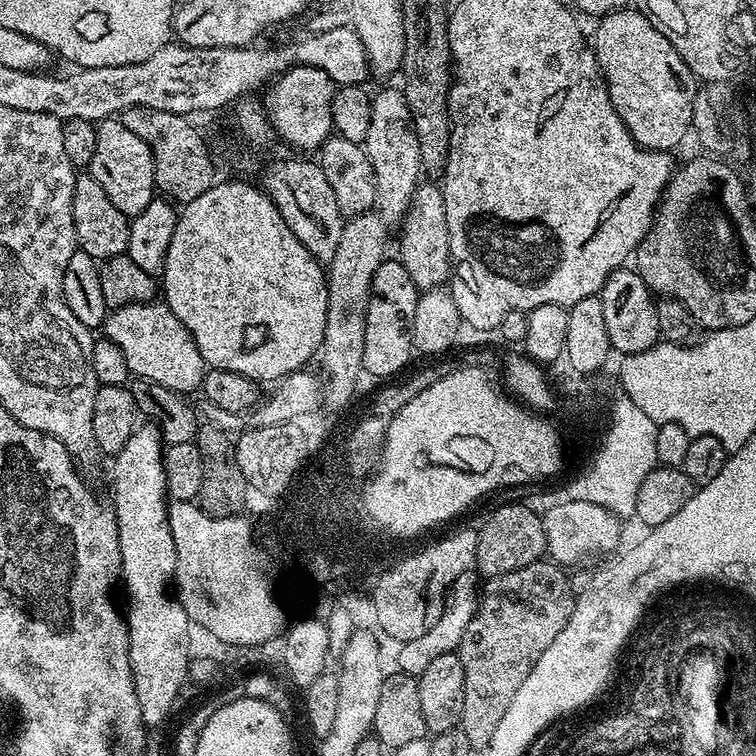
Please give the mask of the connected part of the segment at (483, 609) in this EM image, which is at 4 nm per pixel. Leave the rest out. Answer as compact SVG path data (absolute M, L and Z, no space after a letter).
M541 558L530 566L522 566L522 570L510 570L510 574L491 577L483 585L480 605L466 634L462 634L462 642L458 649L462 674L466 674L466 698L462 698L462 718L458 727L464 731L466 738L470 738L473 749L485 748L490 738L494 738L494 730L498 730L514 694L518 694L522 682L526 682L538 658L546 654L550 642L554 642L554 638L562 634L562 626L570 622L577 593L574 588L572 592L572 584L564 572L567 571L560 564Z

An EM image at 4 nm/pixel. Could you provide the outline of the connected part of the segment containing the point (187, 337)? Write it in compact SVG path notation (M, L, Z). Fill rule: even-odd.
M145 302L142 304L127 304L121 308L113 308L104 320L103 335L126 357L126 366L133 377L141 376L141 381L157 384L169 388L172 392L189 394L201 387L204 383L206 365L190 330L178 322L178 318L168 309L163 302Z

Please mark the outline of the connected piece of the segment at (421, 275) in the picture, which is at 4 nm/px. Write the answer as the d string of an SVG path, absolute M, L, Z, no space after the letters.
M422 182L416 188L398 232L400 232L400 240L396 254L400 264L406 266L406 274L410 274L410 282L414 282L414 286L420 292L444 288L449 283L454 269L449 254L445 198L443 189L437 183L434 185Z

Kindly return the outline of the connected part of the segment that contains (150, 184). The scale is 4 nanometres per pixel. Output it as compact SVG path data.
M119 118L101 120L96 124L96 141L94 142L94 158L90 165L90 175L106 190L106 198L122 210L122 214L129 218L142 214L146 206L154 198L156 187L156 171L154 158L150 146L122 126Z

